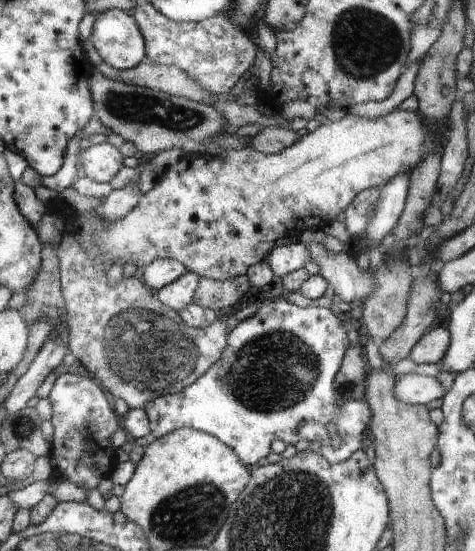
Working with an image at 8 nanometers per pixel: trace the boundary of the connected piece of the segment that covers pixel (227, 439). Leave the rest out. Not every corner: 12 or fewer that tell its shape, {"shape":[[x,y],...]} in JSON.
{"shape":[[284,296],[229,331],[150,435],[207,432],[248,468],[276,439],[360,449],[371,414],[334,377],[330,309]]}

